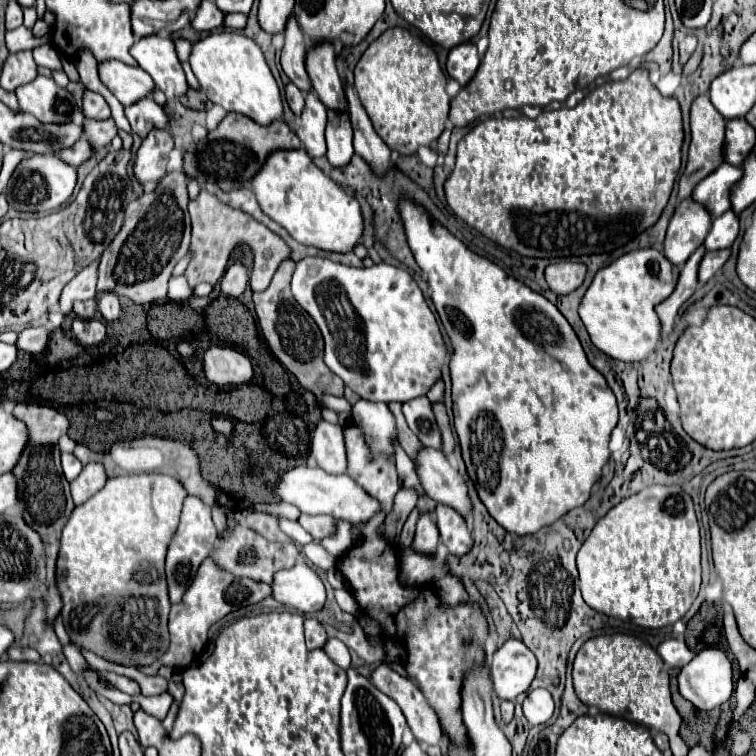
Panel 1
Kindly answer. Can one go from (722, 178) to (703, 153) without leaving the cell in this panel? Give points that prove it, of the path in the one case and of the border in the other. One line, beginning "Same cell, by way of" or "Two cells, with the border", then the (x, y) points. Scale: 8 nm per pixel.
Two cells, with the border (690, 198), (693, 189), (699, 184), (699, 181), (702, 181), (705, 177), (707, 177), (707, 175), (714, 173), (715, 169), (718, 169), (724, 162)

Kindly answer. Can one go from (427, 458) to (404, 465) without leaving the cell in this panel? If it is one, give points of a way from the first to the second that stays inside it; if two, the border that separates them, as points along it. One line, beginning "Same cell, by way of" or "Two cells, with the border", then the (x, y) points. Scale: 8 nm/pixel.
Two cells, with the border (413, 459), (414, 468), (415, 471), (418, 473), (419, 481), (422, 485), (424, 494)

